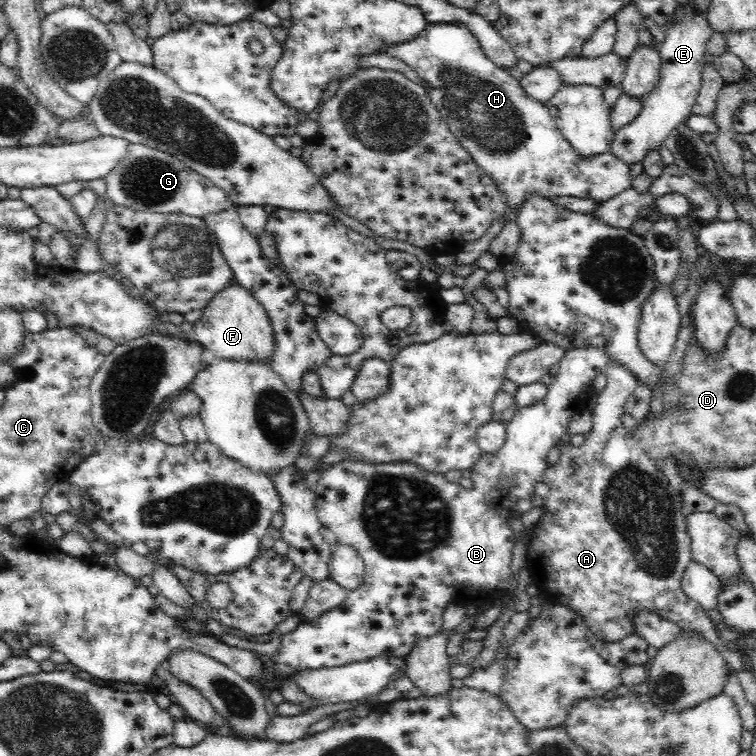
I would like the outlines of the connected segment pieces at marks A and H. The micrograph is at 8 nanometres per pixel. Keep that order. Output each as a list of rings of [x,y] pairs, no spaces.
[[[609,360],[604,375],[608,379],[599,394],[593,416],[592,432],[586,442],[574,446],[561,442],[557,447],[558,458],[547,462],[542,480],[548,486],[548,496],[543,500],[545,512],[530,530],[527,540],[528,562],[534,590],[542,593],[545,602],[571,608],[584,619],[588,631],[604,642],[618,642],[635,633],[635,616],[644,611],[656,614],[660,619],[676,623],[684,631],[700,633],[716,647],[731,672],[744,670],[741,655],[731,651],[725,641],[716,634],[714,622],[700,605],[688,600],[681,587],[688,565],[693,561],[691,542],[687,533],[687,521],[682,514],[682,501],[676,490],[668,483],[662,470],[656,469],[654,461],[637,446],[637,441],[627,434],[620,421],[624,414],[622,406],[638,379],[624,365]]]
[[[429,24],[416,38],[388,44],[378,52],[401,60],[424,80],[428,97],[448,123],[450,132],[464,149],[471,152],[476,164],[495,180],[497,187],[507,196],[510,210],[520,207],[524,198],[532,192],[547,199],[573,196],[601,203],[631,187],[630,167],[626,163],[616,159],[610,151],[596,156],[580,156],[558,130],[548,109],[531,100],[520,86],[520,81],[505,74],[487,57],[476,37],[464,25]]]

